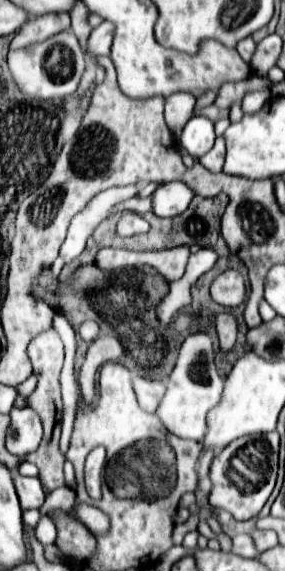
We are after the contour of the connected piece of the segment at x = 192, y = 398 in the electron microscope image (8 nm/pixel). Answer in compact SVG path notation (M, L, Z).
M202 330L192 332L182 342L176 366L168 376L166 394L156 410L156 414L160 416L160 420L164 422L170 434L186 440L196 440L196 442L202 442L202 438L206 436L206 430L208 430L206 416L214 406L220 404L222 390L224 390L224 378L220 378L216 370L214 356L216 356L216 348L208 332L202 332Z

